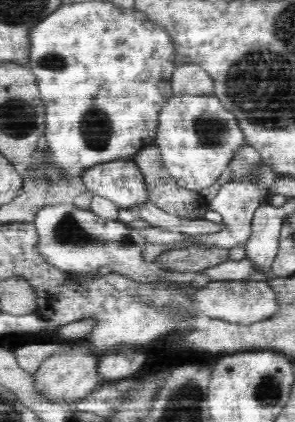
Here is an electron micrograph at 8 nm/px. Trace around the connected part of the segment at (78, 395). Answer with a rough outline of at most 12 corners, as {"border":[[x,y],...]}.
{"border":[[77,342],[33,374],[43,399],[74,404],[101,384],[99,358]]}

